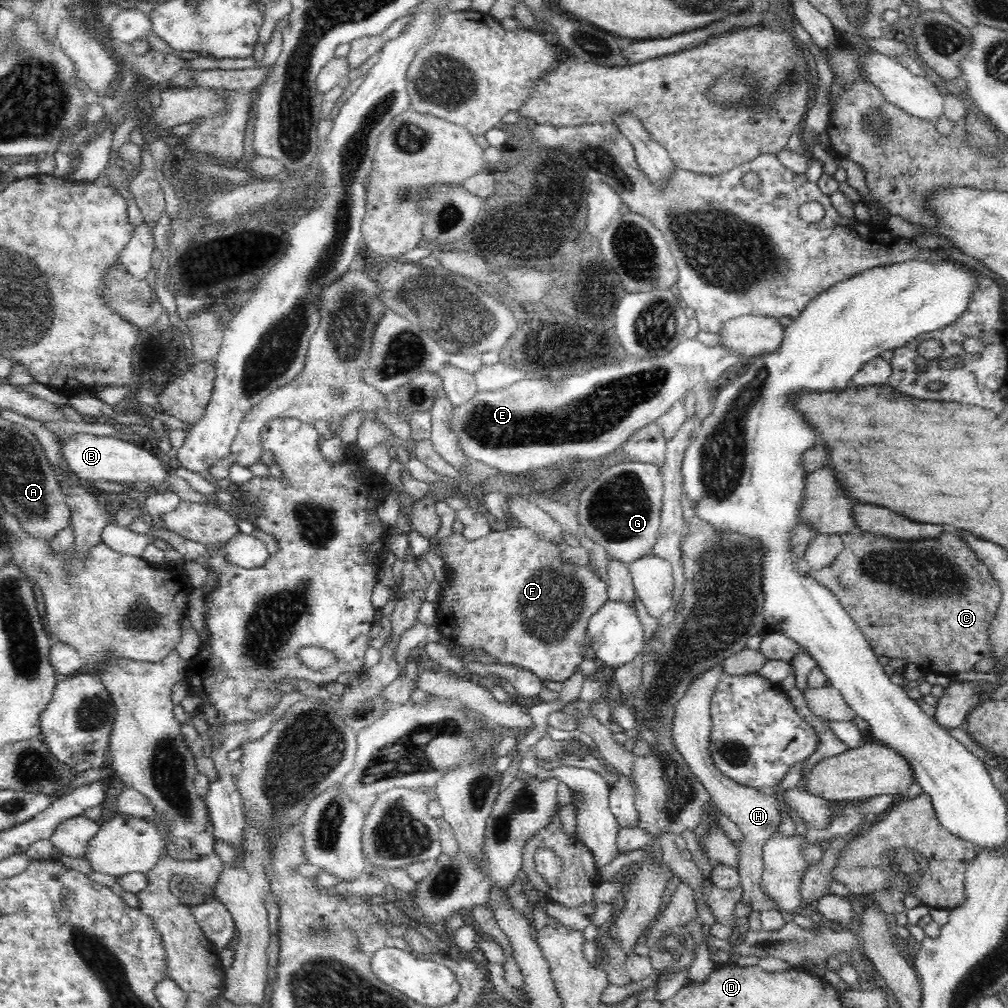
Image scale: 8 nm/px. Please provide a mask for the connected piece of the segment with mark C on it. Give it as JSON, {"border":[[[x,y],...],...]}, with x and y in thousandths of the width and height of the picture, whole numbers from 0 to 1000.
{"border":[[[850,527],[836,530],[834,533],[836,545],[824,560],[812,565],[805,563],[799,567],[799,570],[811,575],[829,591],[837,605],[845,612],[849,621],[855,626],[857,633],[862,637],[870,652],[897,653],[900,661],[906,667],[926,667],[943,672],[946,672],[951,667],[966,665],[966,659],[970,659],[978,651],[983,652],[980,626],[993,596],[993,583],[990,576],[984,571],[983,565],[980,565],[979,561],[969,553],[969,550],[966,550],[965,546],[961,545],[961,540],[955,536],[952,530],[937,530],[936,528],[924,535],[893,536],[877,534],[864,528]]]}

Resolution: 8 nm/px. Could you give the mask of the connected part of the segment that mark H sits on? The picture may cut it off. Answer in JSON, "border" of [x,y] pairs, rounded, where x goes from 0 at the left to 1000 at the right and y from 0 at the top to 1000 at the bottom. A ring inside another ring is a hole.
{"border":[[[712,659],[687,675],[686,683],[683,688],[674,695],[671,700],[670,712],[668,715],[668,736],[675,749],[680,753],[687,767],[698,779],[698,782],[704,787],[709,800],[717,808],[732,818],[732,821],[738,828],[738,834],[734,836],[732,846],[732,861],[734,868],[734,877],[736,878],[736,891],[734,894],[743,896],[745,905],[756,905],[757,903],[768,903],[771,899],[769,893],[760,889],[754,880],[756,875],[756,866],[758,861],[756,840],[765,831],[767,826],[772,824],[778,808],[786,812],[786,801],[782,798],[774,797],[768,791],[768,788],[755,786],[751,782],[742,779],[730,777],[722,770],[718,770],[706,755],[704,749],[704,728],[706,726],[706,709],[704,709],[704,698],[710,687],[710,681],[715,671],[722,666],[722,659]]]}

